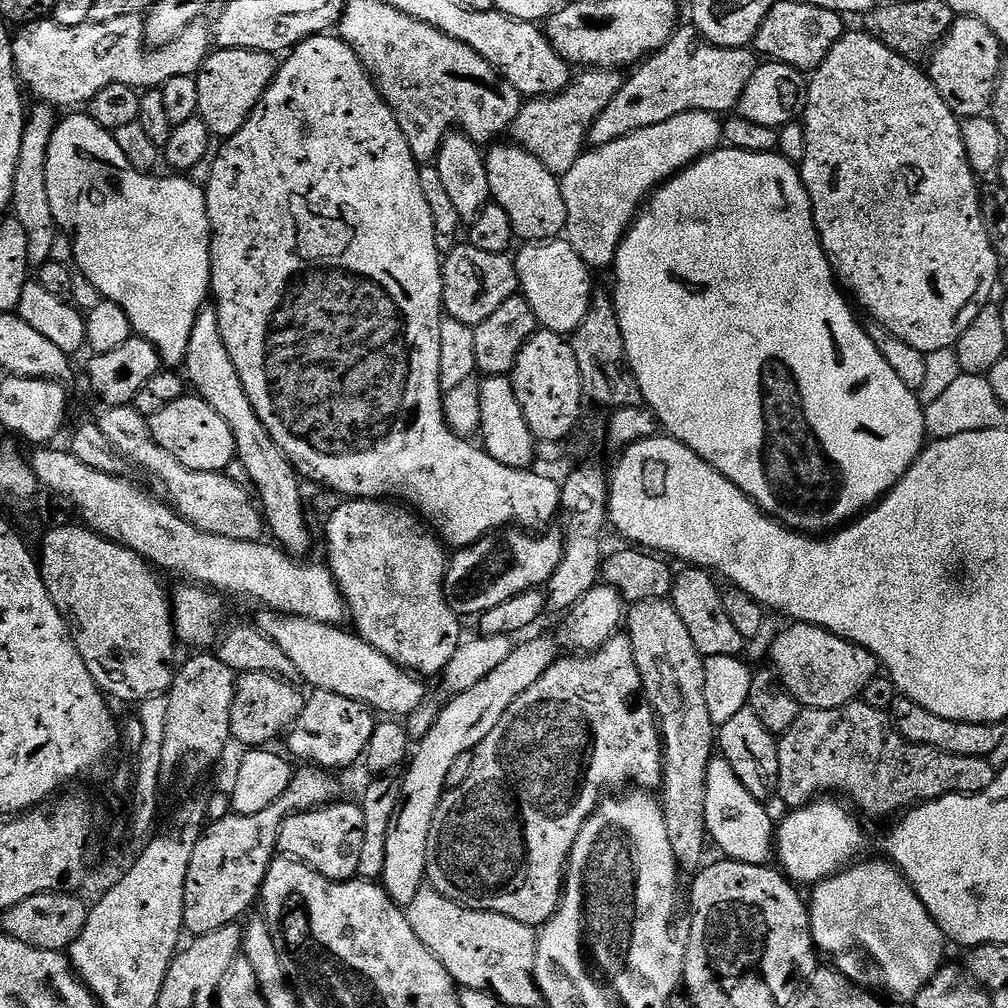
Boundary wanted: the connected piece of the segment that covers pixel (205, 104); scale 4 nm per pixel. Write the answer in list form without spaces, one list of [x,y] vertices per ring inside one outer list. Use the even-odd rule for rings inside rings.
[[[221,48],[209,52],[196,73],[198,82],[198,119],[211,130],[213,137],[238,134],[258,106],[262,94],[276,76],[278,60],[271,52],[245,48]]]

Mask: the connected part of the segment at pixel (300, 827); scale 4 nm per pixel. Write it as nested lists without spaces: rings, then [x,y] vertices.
[[[333,802],[323,808],[312,808],[308,812],[295,812],[287,816],[280,827],[277,849],[287,859],[305,864],[328,880],[353,879],[362,855],[362,834],[366,830],[366,822],[362,818],[359,803],[340,803]]]

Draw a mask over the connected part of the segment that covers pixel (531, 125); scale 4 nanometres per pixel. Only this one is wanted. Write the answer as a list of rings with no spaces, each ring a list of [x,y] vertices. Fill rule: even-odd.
[[[593,68],[584,70],[573,79],[565,92],[557,96],[532,98],[521,107],[518,118],[512,124],[510,136],[520,147],[525,148],[546,170],[558,178],[563,178],[566,170],[578,162],[589,143],[588,131],[592,124],[610,106],[612,99],[622,90],[625,77],[619,71],[610,68]],[[585,144],[585,145],[584,145]]]

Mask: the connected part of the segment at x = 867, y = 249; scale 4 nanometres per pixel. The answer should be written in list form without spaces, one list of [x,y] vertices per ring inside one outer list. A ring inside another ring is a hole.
[[[845,31],[843,38],[837,42],[834,50],[830,50],[820,67],[811,73],[808,81],[808,105],[805,106],[802,117],[806,130],[806,158],[799,165],[799,170],[812,203],[820,244],[832,262],[832,271],[839,283],[849,293],[852,291],[856,295],[855,303],[860,303],[872,315],[871,319],[875,323],[886,326],[890,334],[902,338],[902,342],[926,354],[947,348],[955,349],[962,334],[966,334],[966,326],[970,326],[970,322],[974,322],[974,318],[978,318],[978,314],[993,299],[992,291],[996,288],[996,279],[999,278],[1002,267],[1000,255],[994,250],[992,239],[986,230],[980,205],[982,188],[976,171],[966,158],[966,146],[962,146],[961,121],[952,113],[950,106],[946,106],[942,94],[938,94],[938,90],[932,85],[927,71],[920,69],[919,72],[916,69],[919,67],[913,61],[894,54],[894,50],[868,35],[867,31],[859,31]]]

